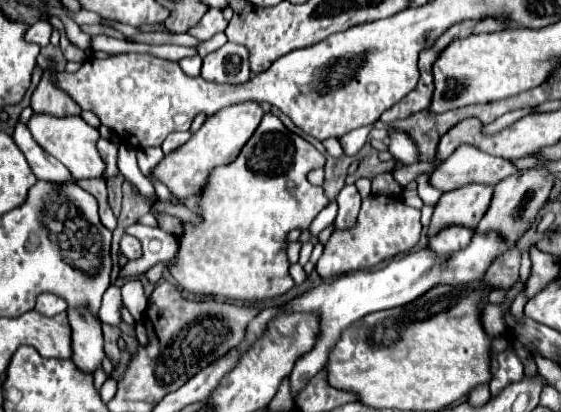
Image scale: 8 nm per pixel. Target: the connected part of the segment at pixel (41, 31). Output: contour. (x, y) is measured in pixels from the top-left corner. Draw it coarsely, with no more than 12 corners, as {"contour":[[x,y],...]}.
{"contour":[[47,19],[31,25],[27,41],[39,47],[49,45],[53,25]]}

